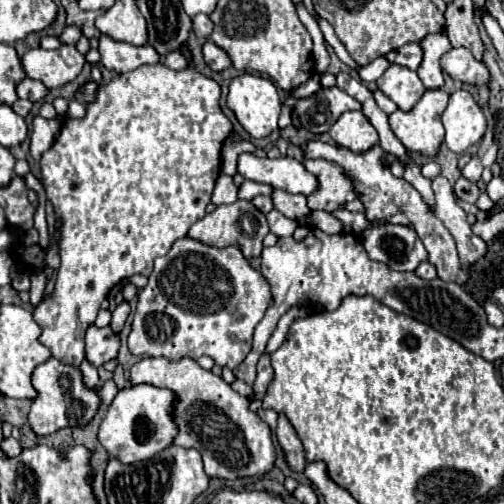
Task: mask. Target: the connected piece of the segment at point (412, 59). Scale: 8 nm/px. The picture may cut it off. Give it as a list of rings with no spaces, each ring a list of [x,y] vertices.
[[[407,43],[405,47],[397,49],[397,51],[391,51],[385,55],[391,63],[397,63],[397,65],[403,65],[403,67],[409,67],[409,69],[417,69],[421,65],[421,59],[423,59],[423,51],[421,51],[421,45],[419,43]]]

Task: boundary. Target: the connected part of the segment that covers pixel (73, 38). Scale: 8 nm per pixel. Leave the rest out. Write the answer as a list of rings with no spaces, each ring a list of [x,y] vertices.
[[[69,25],[69,27],[67,27],[63,33],[61,33],[61,37],[59,37],[59,39],[61,39],[63,43],[75,45],[75,43],[79,41],[79,37],[81,37],[81,35],[83,35],[83,33],[81,33],[81,29],[79,29],[79,27],[75,27],[75,25]]]

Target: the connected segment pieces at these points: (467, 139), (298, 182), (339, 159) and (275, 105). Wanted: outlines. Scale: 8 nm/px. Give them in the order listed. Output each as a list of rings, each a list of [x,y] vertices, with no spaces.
[[[461,89],[449,95],[449,105],[443,111],[443,127],[445,145],[453,153],[463,153],[481,141],[487,121],[471,93]]]
[[[241,153],[237,161],[237,171],[251,181],[267,183],[275,189],[311,195],[317,191],[317,177],[309,173],[301,161],[295,157],[255,157],[253,153]]]
[[[311,141],[305,147],[305,155],[309,159],[327,159],[331,163],[341,165],[347,175],[353,179],[355,191],[361,195],[359,199],[365,203],[365,215],[369,221],[389,221],[389,223],[401,223],[401,225],[411,225],[415,227],[419,239],[425,243],[425,249],[429,251],[429,261],[437,267],[439,277],[445,281],[453,281],[459,285],[465,285],[469,279],[469,269],[461,267],[459,255],[457,255],[457,247],[455,247],[455,239],[453,235],[445,229],[445,225],[435,217],[435,213],[425,205],[425,201],[421,199],[421,195],[405,181],[405,179],[397,179],[391,175],[389,167],[383,165],[385,159],[385,151],[377,145],[365,153],[353,153],[347,151],[343,147],[337,145],[329,145],[323,141]]]
[[[251,73],[235,77],[229,85],[227,107],[235,113],[241,127],[255,139],[263,139],[277,129],[277,119],[279,119],[279,113],[281,113],[281,99],[279,99],[277,87],[265,77],[251,75]]]

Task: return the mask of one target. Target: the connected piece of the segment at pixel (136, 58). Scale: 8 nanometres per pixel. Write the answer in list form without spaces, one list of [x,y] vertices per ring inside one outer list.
[[[101,35],[99,41],[99,53],[101,53],[101,65],[117,75],[125,71],[133,71],[145,63],[159,63],[161,55],[153,51],[151,45],[129,45],[129,43],[119,43],[113,41],[107,35]]]

